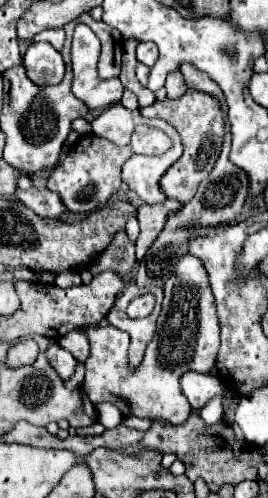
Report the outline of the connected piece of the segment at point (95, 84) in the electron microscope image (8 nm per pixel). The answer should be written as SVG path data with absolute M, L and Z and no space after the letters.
M77 25L71 45L72 92L89 109L105 109L121 101L123 85L119 79L99 79L97 64L100 40L87 25Z

